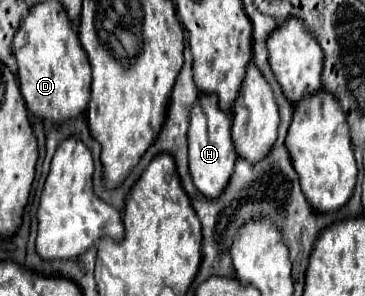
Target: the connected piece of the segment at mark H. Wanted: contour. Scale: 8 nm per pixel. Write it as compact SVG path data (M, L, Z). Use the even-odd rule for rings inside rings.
M205 94L205 106L199 106L199 102L195 102L189 108L189 134L187 134L189 172L193 178L193 184L207 198L217 198L225 190L229 176L233 174L237 152L233 150L229 126L231 126L231 116L219 108L215 96Z

